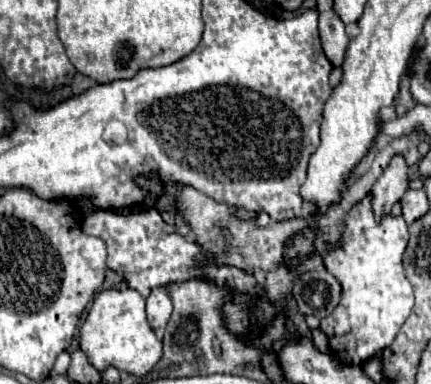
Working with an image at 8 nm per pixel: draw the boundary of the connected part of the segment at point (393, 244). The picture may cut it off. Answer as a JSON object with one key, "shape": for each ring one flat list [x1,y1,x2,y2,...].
{"shape":[[370,195,356,207,346,217,346,231,342,237,342,247,332,251,324,261,326,269,334,271,334,277,342,283,342,303,322,319,322,331,330,339,330,349,336,353,336,359,340,359,344,365,362,365,366,359,380,355,396,337,404,321,410,317,412,307,414,307,414,291,404,277,402,269,402,253,408,245,408,225,400,217,388,215,380,225,374,219,372,207,370,207]]}

